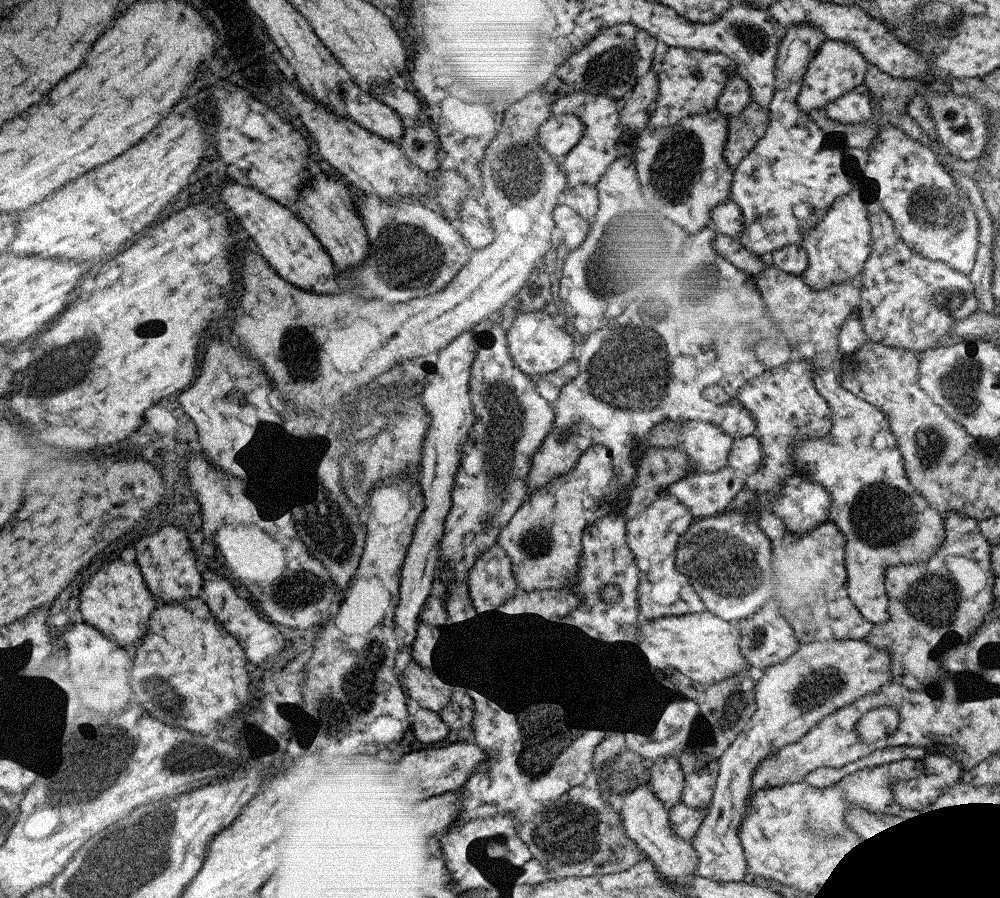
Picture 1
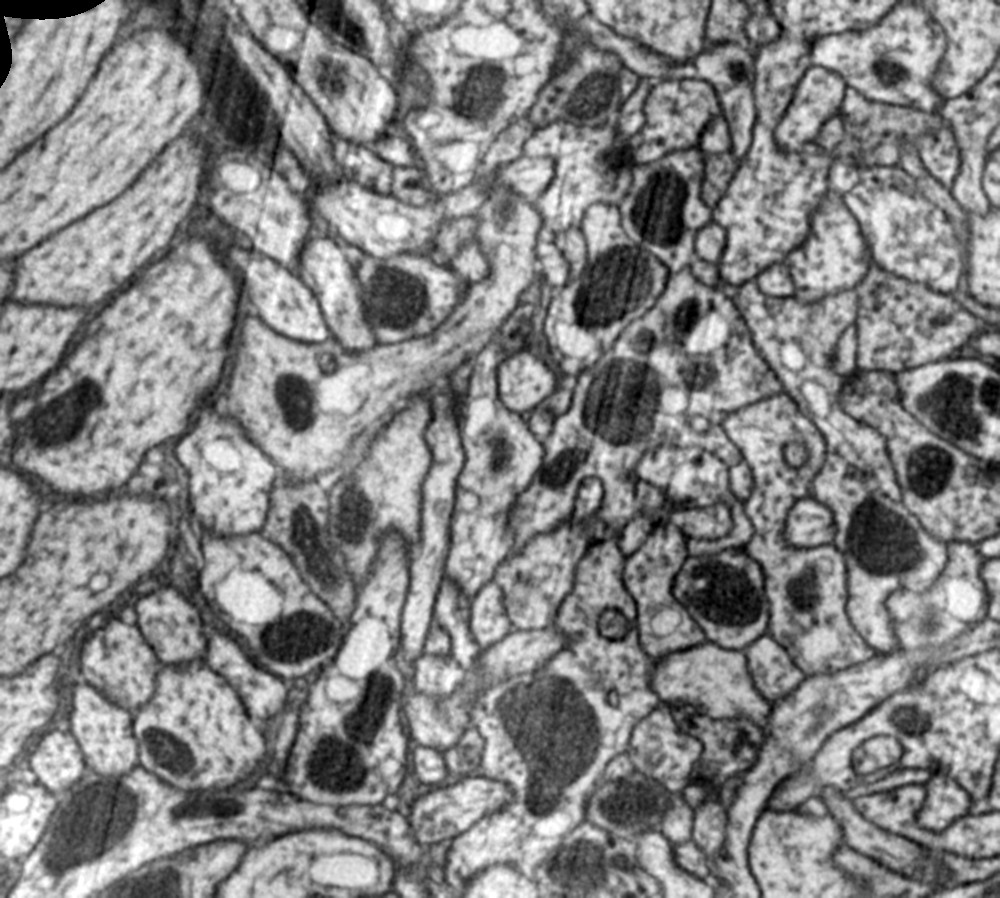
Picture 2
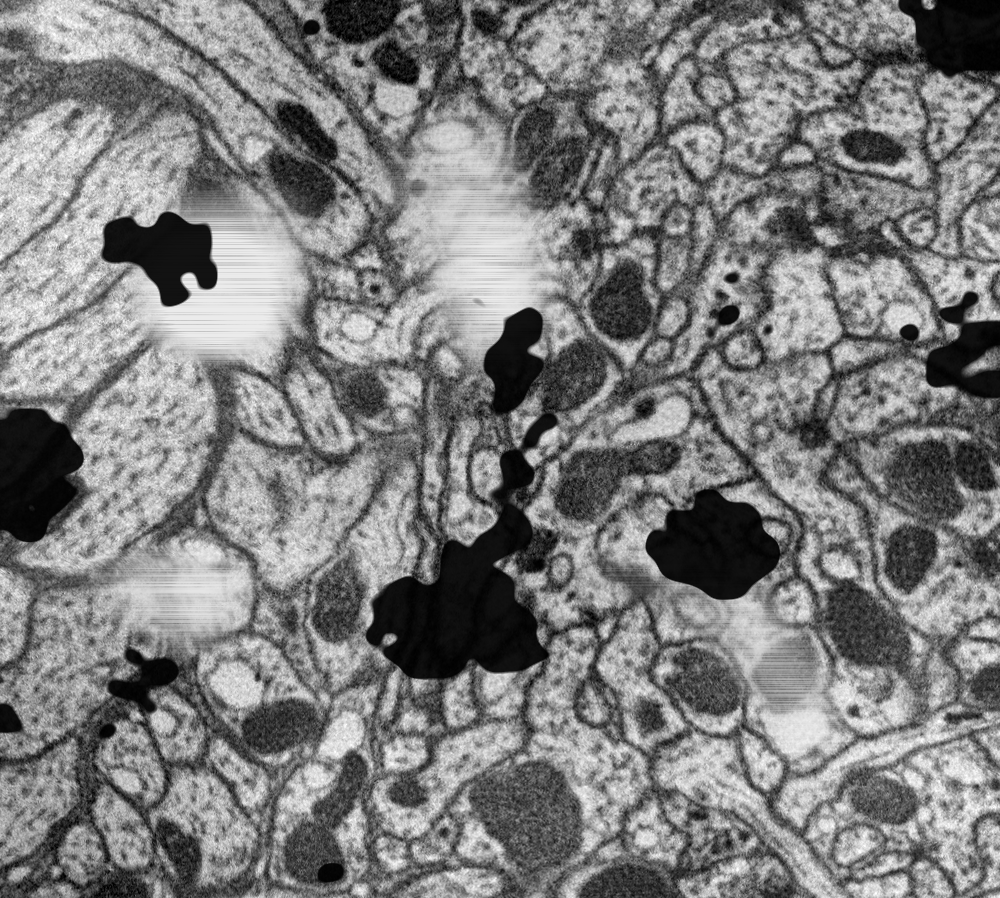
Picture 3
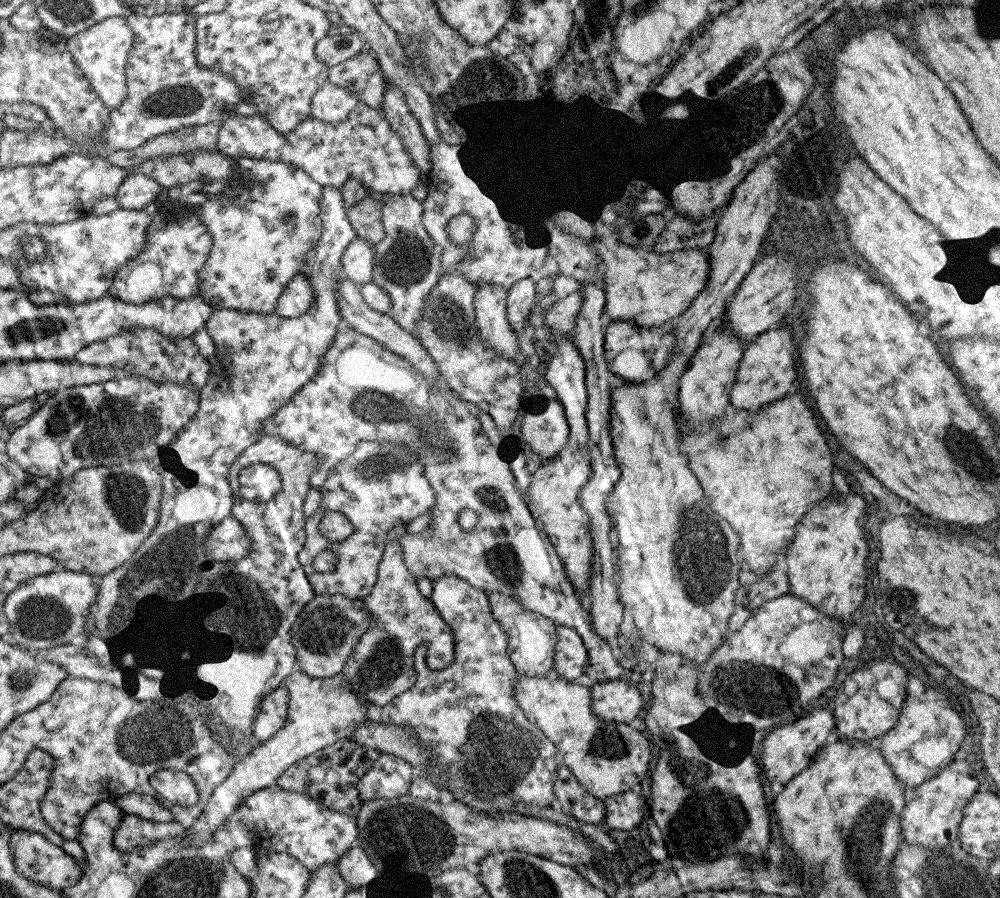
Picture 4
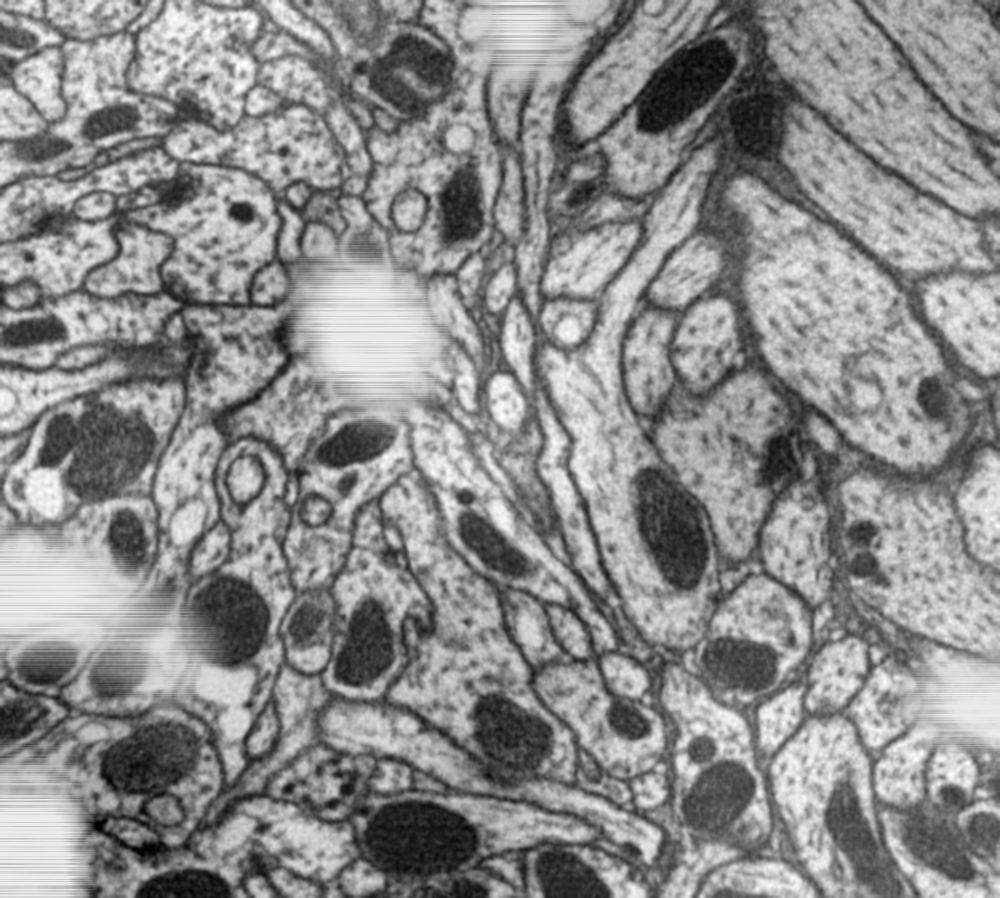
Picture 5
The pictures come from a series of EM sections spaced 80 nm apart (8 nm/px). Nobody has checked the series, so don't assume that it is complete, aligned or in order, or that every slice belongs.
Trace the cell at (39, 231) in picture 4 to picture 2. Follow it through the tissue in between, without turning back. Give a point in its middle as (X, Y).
(994, 271)

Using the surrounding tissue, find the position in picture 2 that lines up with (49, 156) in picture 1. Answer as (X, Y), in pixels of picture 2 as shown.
(36, 211)

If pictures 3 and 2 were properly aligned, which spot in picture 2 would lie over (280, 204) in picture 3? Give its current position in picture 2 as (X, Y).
(310, 95)

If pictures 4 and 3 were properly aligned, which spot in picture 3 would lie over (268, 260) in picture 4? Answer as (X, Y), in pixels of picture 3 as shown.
(766, 304)

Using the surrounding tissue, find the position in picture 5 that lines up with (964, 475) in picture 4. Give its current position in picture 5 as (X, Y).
(935, 434)

